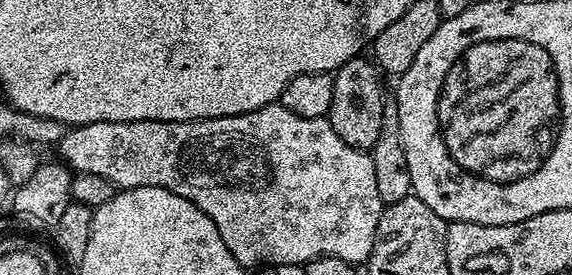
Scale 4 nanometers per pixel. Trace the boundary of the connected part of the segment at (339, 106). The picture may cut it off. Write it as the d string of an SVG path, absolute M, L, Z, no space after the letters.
M358 56L347 60L333 74L333 95L328 112L329 123L335 132L339 132L339 140L343 140L351 148L372 151L375 140L379 140L379 132L383 128L383 108L387 104L385 86L381 83L382 71L376 61L368 57Z

